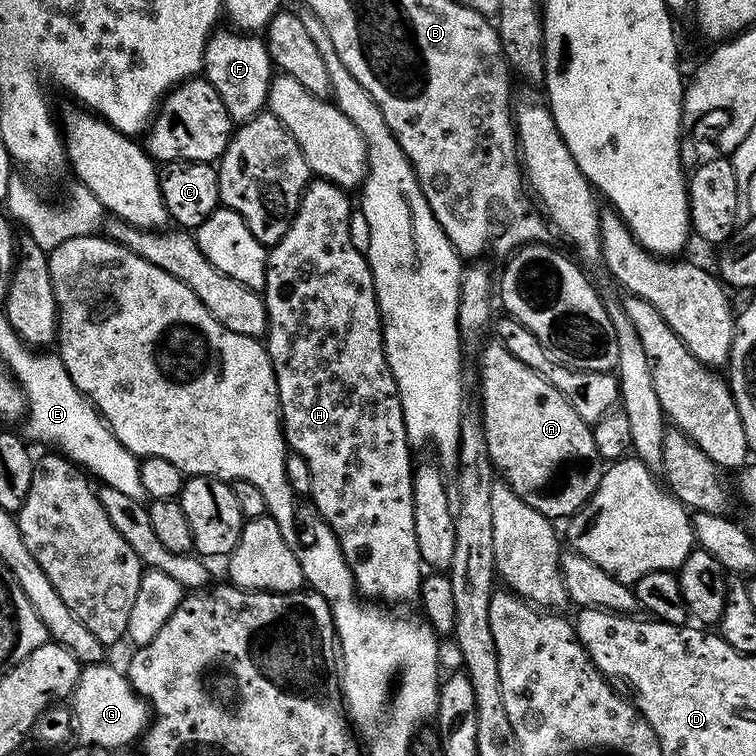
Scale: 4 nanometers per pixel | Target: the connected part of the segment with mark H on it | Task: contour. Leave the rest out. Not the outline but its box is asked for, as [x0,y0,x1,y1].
[262,179,422,604]

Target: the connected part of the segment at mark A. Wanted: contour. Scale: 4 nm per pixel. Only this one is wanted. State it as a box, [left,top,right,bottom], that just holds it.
[478,342,605,522]

